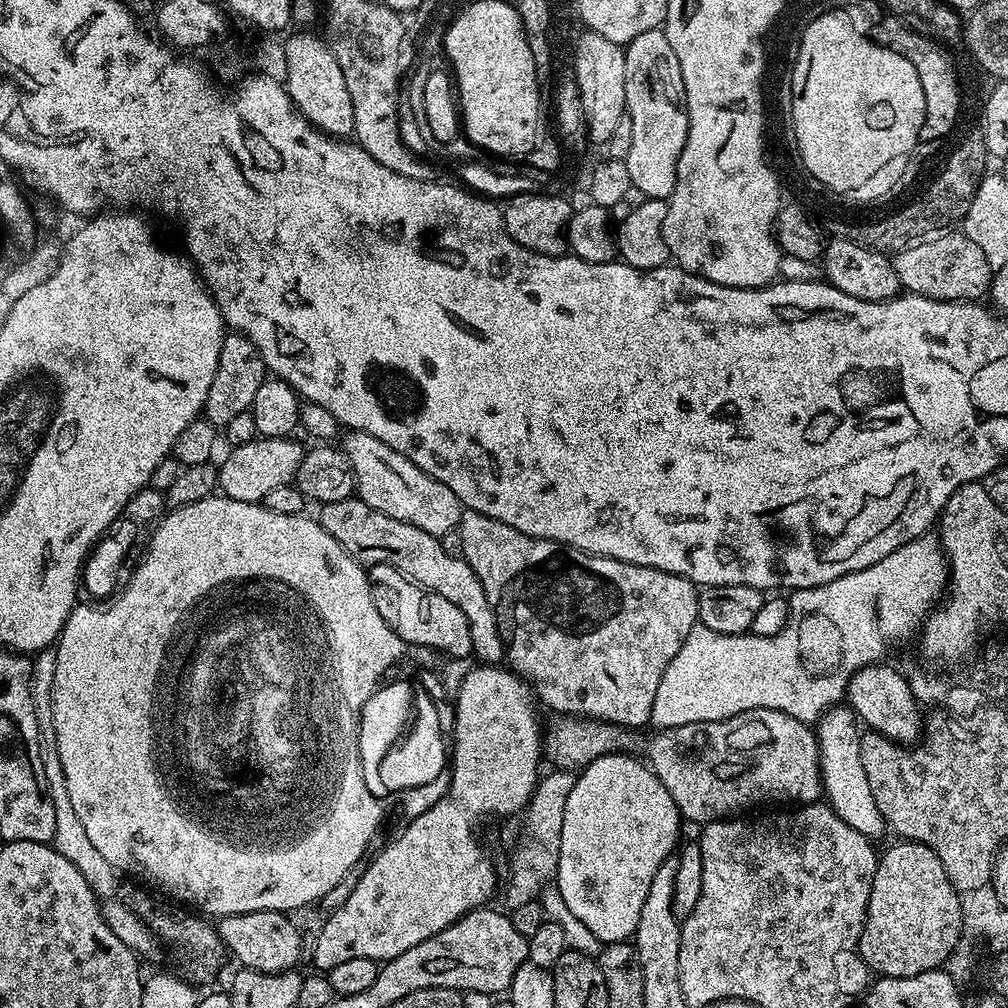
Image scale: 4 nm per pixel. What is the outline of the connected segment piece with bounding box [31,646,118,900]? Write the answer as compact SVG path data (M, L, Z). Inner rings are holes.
M49 646L35 655L31 676L31 702L34 706L35 720L39 726L40 753L44 757L44 781L55 812L55 838L52 845L64 858L69 858L70 862L81 870L82 876L87 879L87 884L99 899L113 899L117 895L118 874L106 858L95 849L95 845L91 844L91 839L87 837L86 830L83 829L82 822L79 821L78 814L71 805L69 790L66 789L65 770L62 768L61 756L57 752L57 736L53 722L52 688L56 666L56 649Z

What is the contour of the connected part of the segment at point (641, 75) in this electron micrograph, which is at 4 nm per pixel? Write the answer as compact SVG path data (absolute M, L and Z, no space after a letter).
M655 28L640 34L624 48L626 66L626 115L630 118L634 139L630 142L627 166L633 189L650 200L667 200L676 189L678 158L688 137L688 107L684 104L684 79L678 54L666 38Z

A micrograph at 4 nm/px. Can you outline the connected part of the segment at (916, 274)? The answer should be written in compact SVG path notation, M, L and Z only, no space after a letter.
M960 236L946 237L937 244L915 244L911 250L904 249L895 253L892 265L900 279L900 287L905 293L934 298L935 300L979 301L980 295L983 292L985 295L991 289L994 275L994 269L987 261L986 254L978 246L978 242L972 241L968 236L965 239L961 239Z

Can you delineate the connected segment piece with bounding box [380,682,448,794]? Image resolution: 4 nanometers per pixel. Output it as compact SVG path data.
M421 683L412 685L413 715L403 738L387 752L380 764L382 784L389 793L398 794L406 789L424 786L442 776L448 764L448 744L441 730L441 709L437 701L430 698Z

